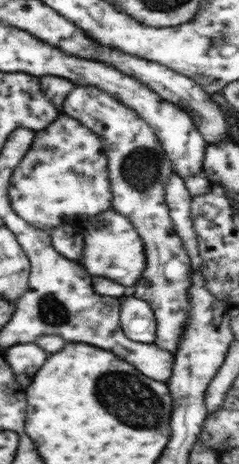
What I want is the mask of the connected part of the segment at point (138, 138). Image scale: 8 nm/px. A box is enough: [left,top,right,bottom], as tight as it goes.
[64,85,194,354]

